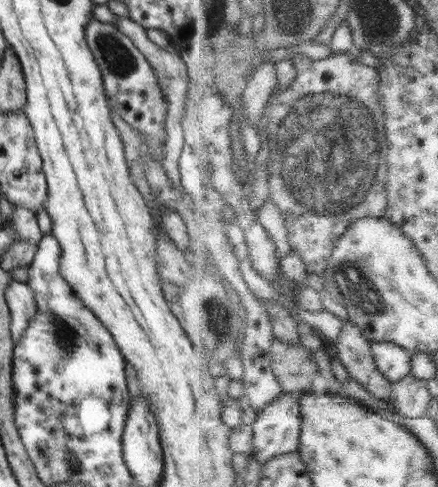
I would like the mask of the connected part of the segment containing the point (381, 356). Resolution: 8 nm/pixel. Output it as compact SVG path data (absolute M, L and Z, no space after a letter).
M393 342L373 343L373 353L379 369L392 383L413 374L413 355Z

